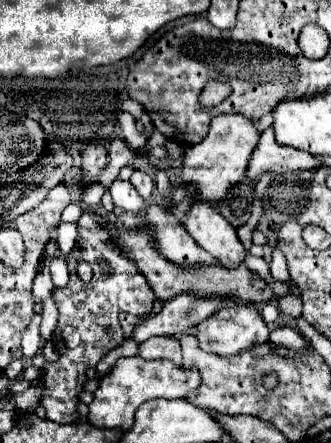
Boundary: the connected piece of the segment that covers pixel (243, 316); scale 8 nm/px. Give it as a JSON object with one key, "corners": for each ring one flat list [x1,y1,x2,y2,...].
{"corners":[[233,304,233,306,221,308,213,316,209,316,201,324,197,324,195,336,199,340,199,346,205,352,213,352,217,356,235,356,235,354,245,352,247,348,253,348,257,344,265,344,269,340,269,328,253,306]]}

